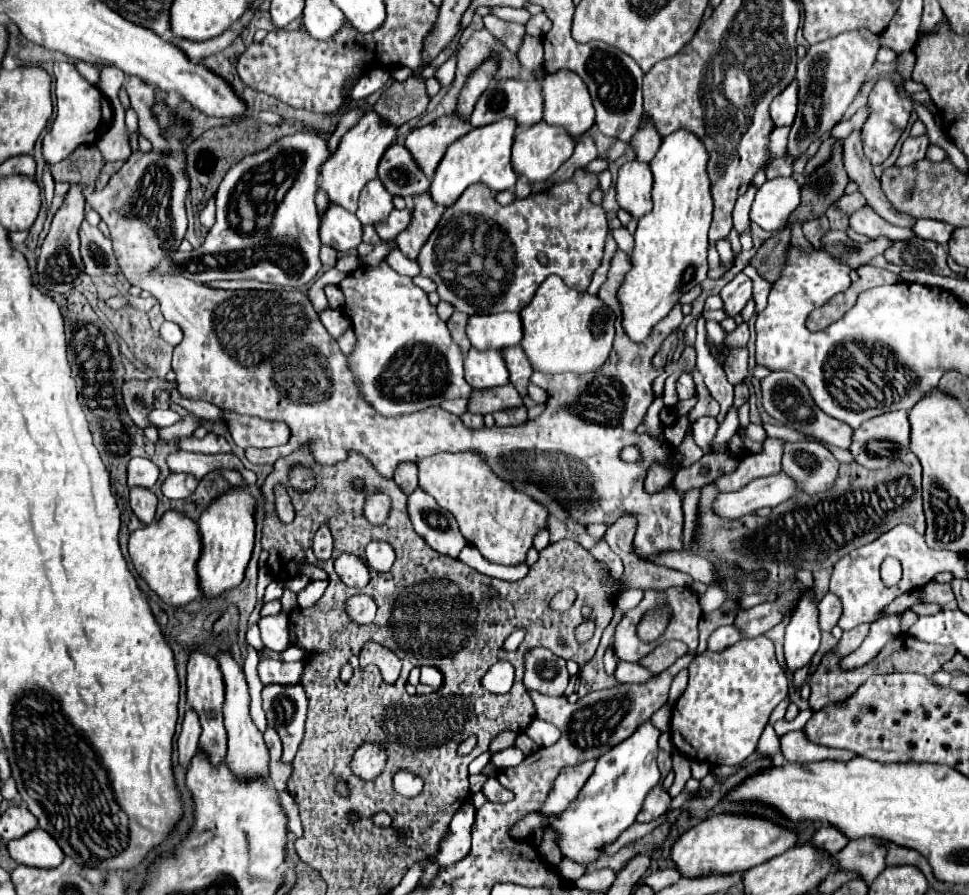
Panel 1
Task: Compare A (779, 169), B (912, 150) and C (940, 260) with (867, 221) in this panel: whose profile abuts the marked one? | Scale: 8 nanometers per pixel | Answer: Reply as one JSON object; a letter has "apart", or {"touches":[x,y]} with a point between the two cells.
{"A":"apart","B":"apart","C":{"touches":[902,239]}}

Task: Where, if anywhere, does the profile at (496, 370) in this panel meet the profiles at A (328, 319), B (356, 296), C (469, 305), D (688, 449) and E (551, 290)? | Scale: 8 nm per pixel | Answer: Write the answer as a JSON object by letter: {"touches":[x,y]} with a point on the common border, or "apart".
{"A":"apart","B":{"touches":[464,375]},"C":"apart","D":"apart","E":"apart"}

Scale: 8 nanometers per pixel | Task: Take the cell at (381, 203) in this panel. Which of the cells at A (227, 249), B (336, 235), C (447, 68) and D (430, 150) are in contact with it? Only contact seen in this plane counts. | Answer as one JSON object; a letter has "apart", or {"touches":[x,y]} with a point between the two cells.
{"A":"apart","B":{"touches":[358,219]},"C":"apart","D":"apart"}

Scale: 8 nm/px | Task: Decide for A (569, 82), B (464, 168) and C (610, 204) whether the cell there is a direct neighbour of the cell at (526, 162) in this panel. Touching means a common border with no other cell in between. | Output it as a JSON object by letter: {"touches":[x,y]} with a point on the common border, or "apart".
{"A":{"touches":[562,128]},"B":{"touches":[510,153]},"C":"apart"}

